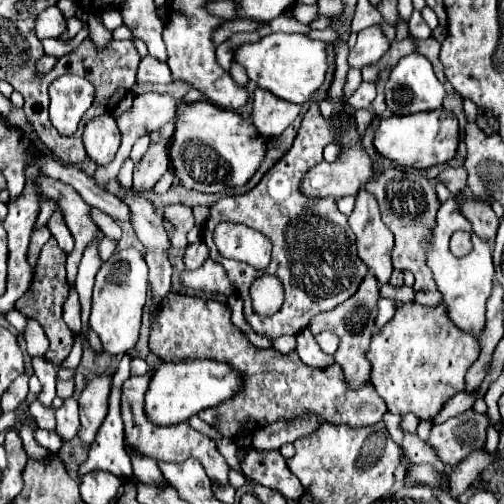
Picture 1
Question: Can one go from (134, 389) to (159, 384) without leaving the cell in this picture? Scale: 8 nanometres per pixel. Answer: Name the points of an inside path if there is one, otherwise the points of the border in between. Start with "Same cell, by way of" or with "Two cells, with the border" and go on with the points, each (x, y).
Two cells, with the border (151, 372), (143, 404), (144, 413), (148, 421), (160, 427), (171, 427), (178, 425), (178, 423), (189, 421)

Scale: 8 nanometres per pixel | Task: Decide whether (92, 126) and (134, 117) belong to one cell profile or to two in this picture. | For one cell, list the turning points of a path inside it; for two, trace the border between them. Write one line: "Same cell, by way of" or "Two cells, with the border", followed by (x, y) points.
Two cells, with the border (98, 168), (112, 163), (120, 148), (121, 133), (117, 119)

